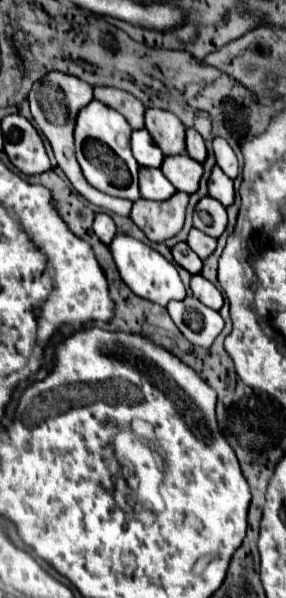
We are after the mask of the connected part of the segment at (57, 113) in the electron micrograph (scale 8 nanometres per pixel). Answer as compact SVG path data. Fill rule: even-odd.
M49 72L45 78L41 78L39 82L33 84L27 100L31 104L31 114L33 114L33 120L35 120L37 128L49 140L49 144L51 144L51 148L55 152L55 160L57 160L59 168L63 170L63 174L67 176L67 180L73 184L73 188L83 198L87 198L91 204L99 206L101 210L109 210L109 212L119 214L119 216L129 216L133 204L129 200L107 196L107 194L95 190L93 186L89 186L89 182L83 178L83 172L79 170L79 164L75 160L75 150L73 150L75 148L73 146L75 118L77 118L79 110L83 110L93 100L93 86L87 84L87 82L83 82L83 80L79 80L79 78L75 78L75 76L63 74L63 72Z

